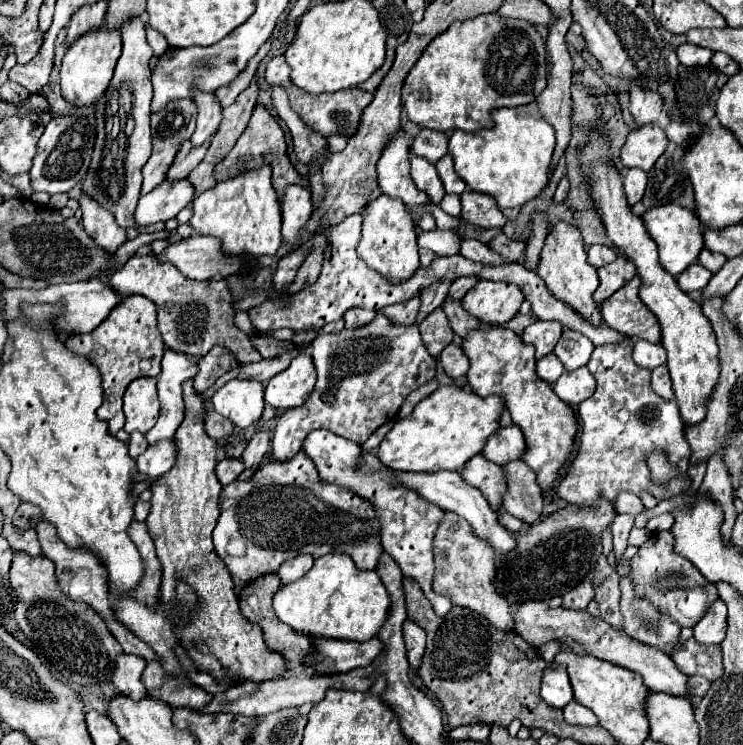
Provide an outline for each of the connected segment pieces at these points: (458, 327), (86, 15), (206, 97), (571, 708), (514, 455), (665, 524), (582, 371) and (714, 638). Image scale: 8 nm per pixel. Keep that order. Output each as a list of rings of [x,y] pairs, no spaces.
[[[447,299],[447,301],[443,303],[443,311],[445,311],[445,315],[447,315],[449,323],[451,323],[451,329],[455,331],[455,335],[457,335],[459,339],[465,339],[471,329],[479,329],[479,327],[481,327],[481,323],[479,323],[475,317],[471,317],[471,315],[461,307],[461,303],[455,303],[455,301]]]
[[[97,1],[93,5],[83,5],[81,9],[77,9],[67,25],[67,43],[73,43],[77,37],[85,35],[87,31],[101,27],[107,15],[107,3],[105,1]]]
[[[193,87],[193,93],[191,93],[193,101],[197,103],[199,107],[199,117],[197,117],[197,129],[191,137],[193,145],[199,147],[209,135],[213,135],[221,123],[221,105],[219,105],[219,99],[215,97],[215,93],[207,93],[207,91],[201,91],[197,87]]]
[[[577,701],[565,705],[563,713],[565,713],[565,721],[571,725],[597,725],[597,717],[591,713],[591,709],[587,709]]]
[[[517,425],[499,427],[485,443],[481,455],[497,465],[505,465],[509,461],[521,459],[525,451],[525,439]]]
[[[663,513],[663,515],[655,515],[647,521],[647,527],[651,531],[665,531],[665,529],[671,529],[671,525],[675,523],[673,515],[671,513]]]
[[[579,367],[575,371],[563,373],[557,379],[557,383],[553,383],[553,391],[557,393],[557,397],[561,401],[575,407],[575,405],[579,405],[581,401],[585,401],[587,397],[593,395],[595,379],[593,379],[593,375],[589,373],[587,367]]]
[[[717,599],[693,629],[697,643],[719,645],[725,639],[725,631],[727,631],[727,607],[723,605],[723,601]]]

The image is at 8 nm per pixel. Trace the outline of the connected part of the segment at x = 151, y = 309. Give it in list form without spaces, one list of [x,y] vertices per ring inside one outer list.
[[[129,295],[109,313],[109,317],[99,325],[99,329],[87,335],[71,335],[65,341],[65,345],[73,353],[87,355],[93,361],[93,365],[99,367],[107,399],[97,409],[97,415],[109,425],[109,433],[115,435],[125,423],[121,405],[127,385],[137,377],[157,377],[161,373],[161,357],[165,345],[161,341],[161,333],[157,331],[155,303],[141,295]]]

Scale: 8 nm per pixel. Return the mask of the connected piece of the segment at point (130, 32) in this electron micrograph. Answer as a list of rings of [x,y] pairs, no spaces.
[[[133,17],[123,25],[123,53],[117,61],[113,79],[105,91],[105,95],[95,103],[97,111],[97,137],[91,167],[83,181],[83,191],[89,193],[95,201],[99,201],[105,209],[115,215],[115,221],[123,229],[137,229],[140,233],[152,233],[165,229],[165,223],[154,226],[139,227],[135,225],[133,213],[139,201],[139,191],[143,183],[141,169],[151,155],[151,127],[149,127],[149,105],[151,105],[151,69],[149,61],[153,57],[153,49],[145,39],[145,25],[141,17]]]

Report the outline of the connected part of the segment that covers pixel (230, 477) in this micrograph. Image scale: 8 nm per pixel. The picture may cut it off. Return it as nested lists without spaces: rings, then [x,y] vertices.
[[[223,459],[217,465],[217,477],[219,477],[221,485],[235,481],[243,471],[245,471],[245,465],[241,459]]]

